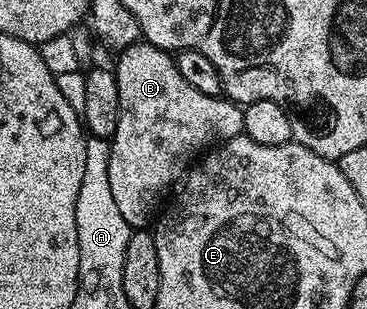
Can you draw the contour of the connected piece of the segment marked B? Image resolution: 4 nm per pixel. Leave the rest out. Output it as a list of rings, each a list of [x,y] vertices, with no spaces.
[[[138,42],[129,48],[120,49],[118,56],[121,57],[115,63],[115,71],[119,86],[119,118],[109,149],[111,194],[130,229],[141,230],[154,219],[155,213],[162,207],[161,199],[165,191],[186,175],[194,158],[200,157],[221,141],[244,133],[245,114],[242,105],[221,96],[208,96],[203,94],[203,90],[191,86],[191,82],[179,74],[174,57],[166,49],[157,48],[148,42]]]

